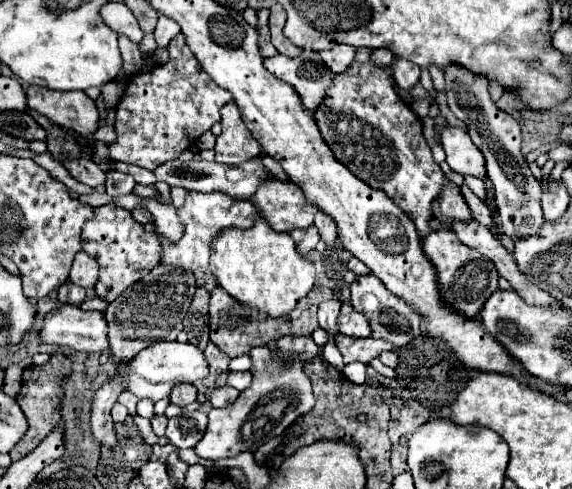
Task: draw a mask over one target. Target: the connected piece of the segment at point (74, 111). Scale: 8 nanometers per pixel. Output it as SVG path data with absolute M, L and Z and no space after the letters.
M29 86L27 88L27 106L31 110L47 116L53 124L59 124L63 128L71 128L71 130L79 132L81 136L85 136L95 146L95 152L93 152L95 162L101 164L101 168L109 170L109 166L107 166L107 158L109 158L107 144L97 142L93 138L93 132L99 128L99 112L97 112L95 102L85 92L61 92L61 90L49 90L49 88L43 88L43 86Z

